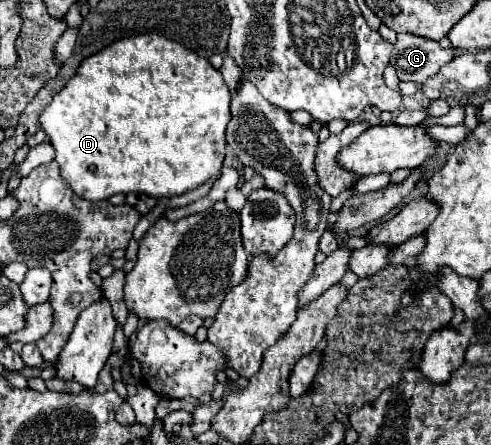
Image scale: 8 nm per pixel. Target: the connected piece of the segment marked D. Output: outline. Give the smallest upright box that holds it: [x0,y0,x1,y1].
[39,34,231,200]

